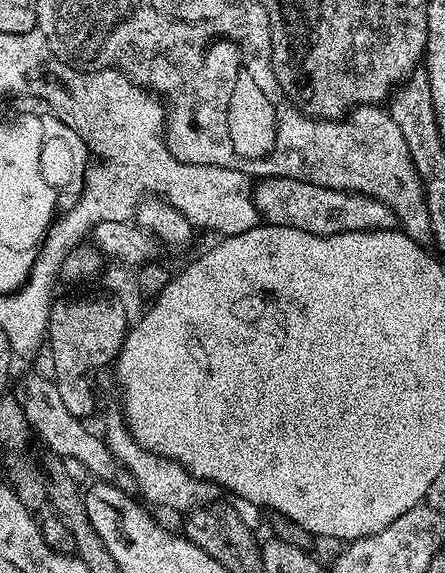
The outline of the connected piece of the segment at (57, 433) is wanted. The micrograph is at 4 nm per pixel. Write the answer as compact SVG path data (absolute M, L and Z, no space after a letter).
M29 375L25 379L25 384L21 387L21 400L19 406L25 413L25 419L29 422L32 434L37 435L50 447L54 456L66 461L74 459L77 463L82 463L94 476L94 480L110 483L111 486L119 488L120 491L133 493L137 491L135 477L125 467L117 462L116 457L111 453L108 442L97 435L92 435L85 423L80 418L72 415L70 410L63 405L63 400L59 397L54 380L41 375Z

